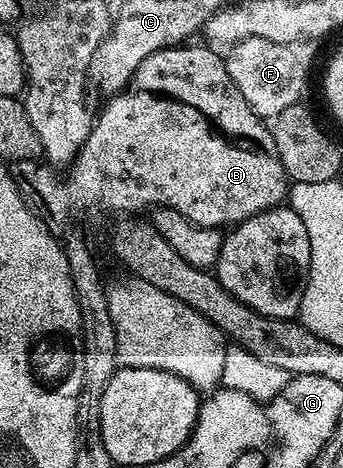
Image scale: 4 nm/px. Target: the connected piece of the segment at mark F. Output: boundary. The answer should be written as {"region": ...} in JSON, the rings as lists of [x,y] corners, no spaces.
{"region":[[[243,38],[228,49],[225,56],[227,74],[231,74],[231,82],[235,82],[239,94],[247,98],[247,106],[251,106],[255,115],[262,118],[278,116],[287,110],[287,106],[302,99],[305,68],[293,52],[296,51],[290,45],[267,42],[267,38]]]}

